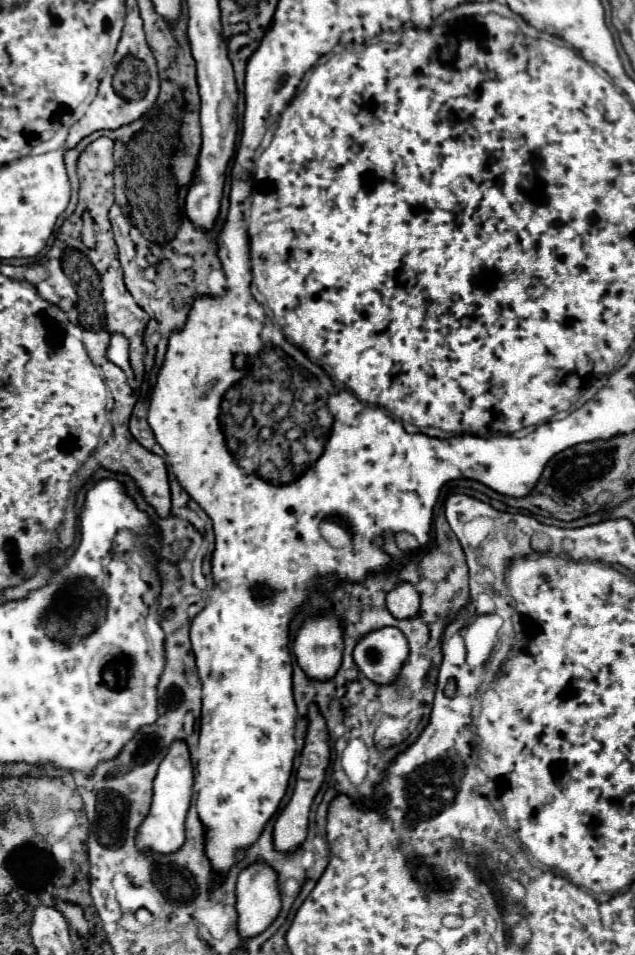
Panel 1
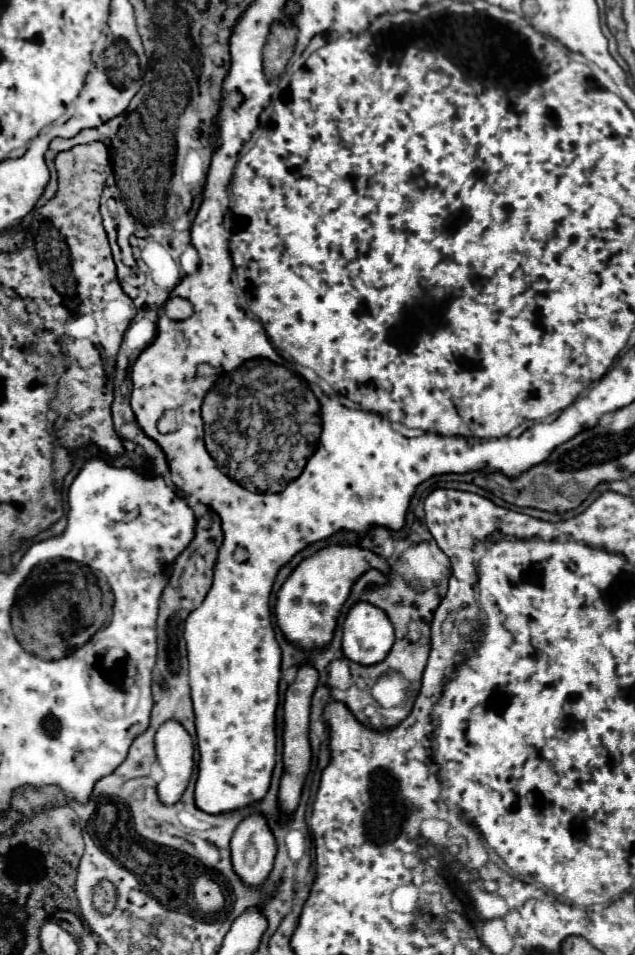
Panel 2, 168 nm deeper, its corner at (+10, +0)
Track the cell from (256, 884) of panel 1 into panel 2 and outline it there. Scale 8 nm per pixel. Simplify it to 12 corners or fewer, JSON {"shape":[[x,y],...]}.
{"shape":[[262,813],[232,837],[234,871],[258,887],[270,875],[276,839]]}

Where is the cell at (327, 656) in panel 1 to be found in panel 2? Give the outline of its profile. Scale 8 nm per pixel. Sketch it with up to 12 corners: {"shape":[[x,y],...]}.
{"shape":[[358,545],[300,561],[276,623],[302,649],[332,641],[356,579],[388,563]]}

